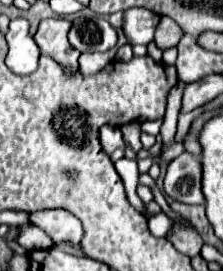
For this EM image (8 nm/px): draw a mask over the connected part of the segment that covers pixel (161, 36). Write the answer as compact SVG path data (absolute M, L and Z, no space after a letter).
M162 16L160 18L160 24L156 26L156 36L154 36L156 46L160 50L166 50L170 46L176 46L180 38L182 38L182 30L178 28L178 24L172 18Z

